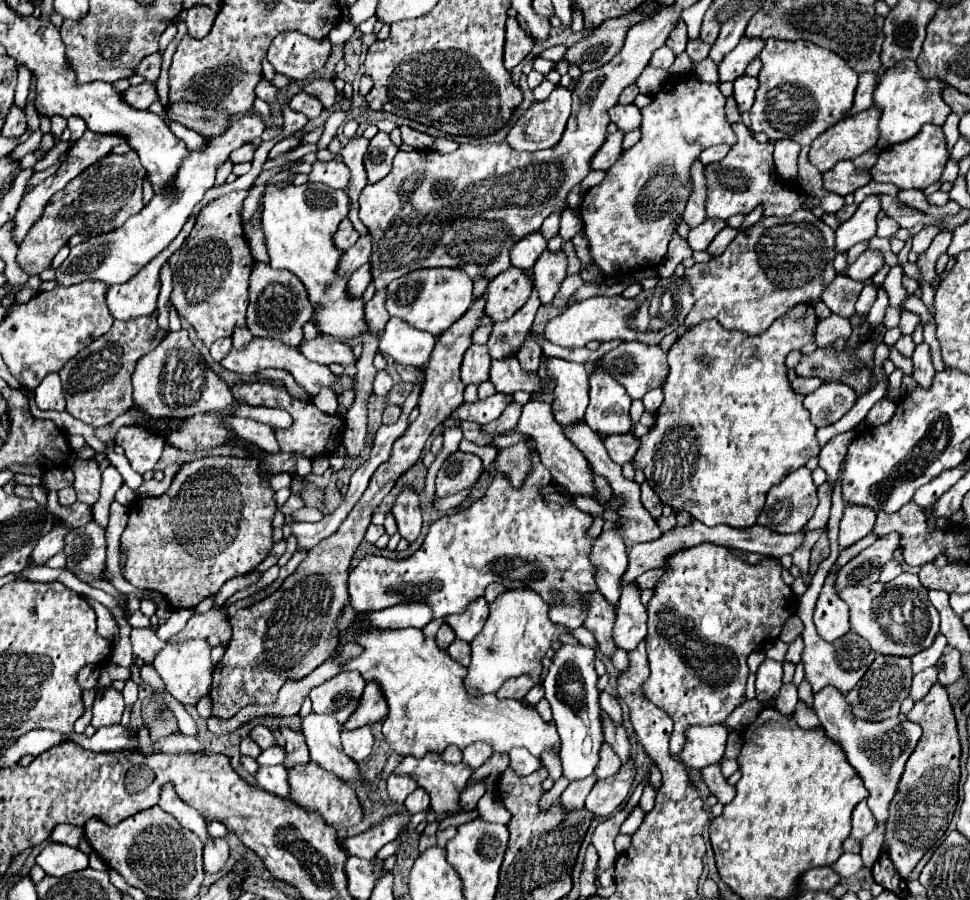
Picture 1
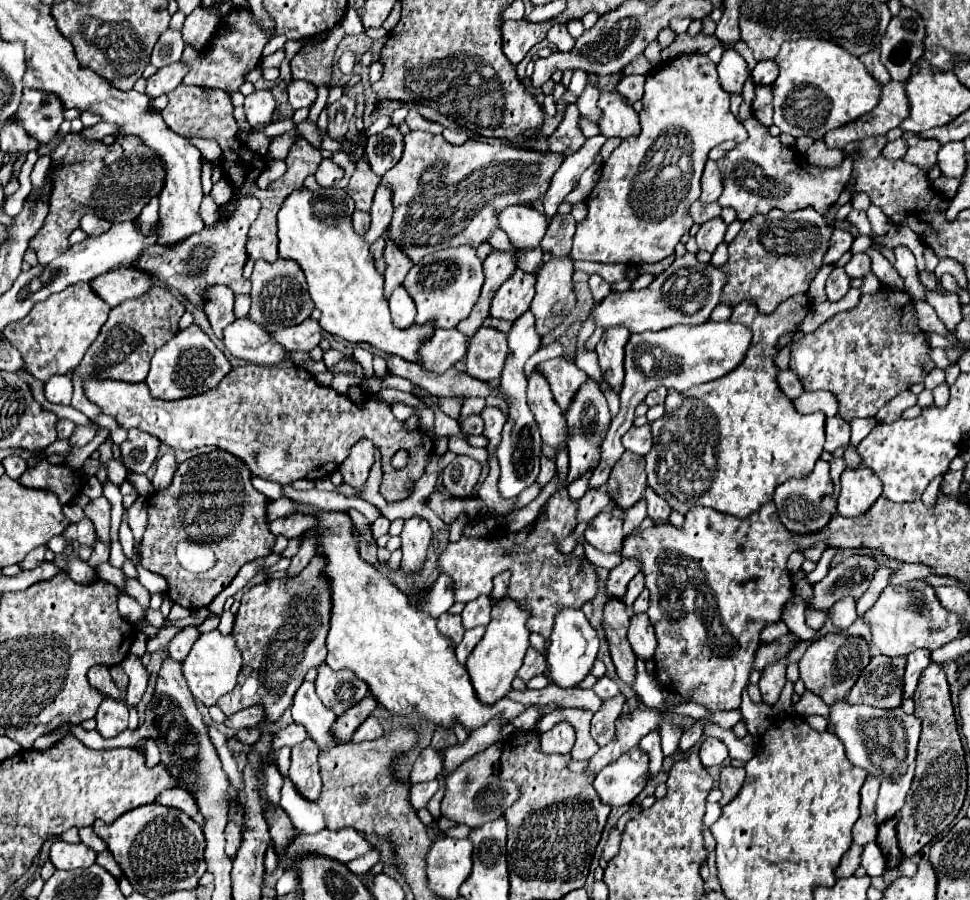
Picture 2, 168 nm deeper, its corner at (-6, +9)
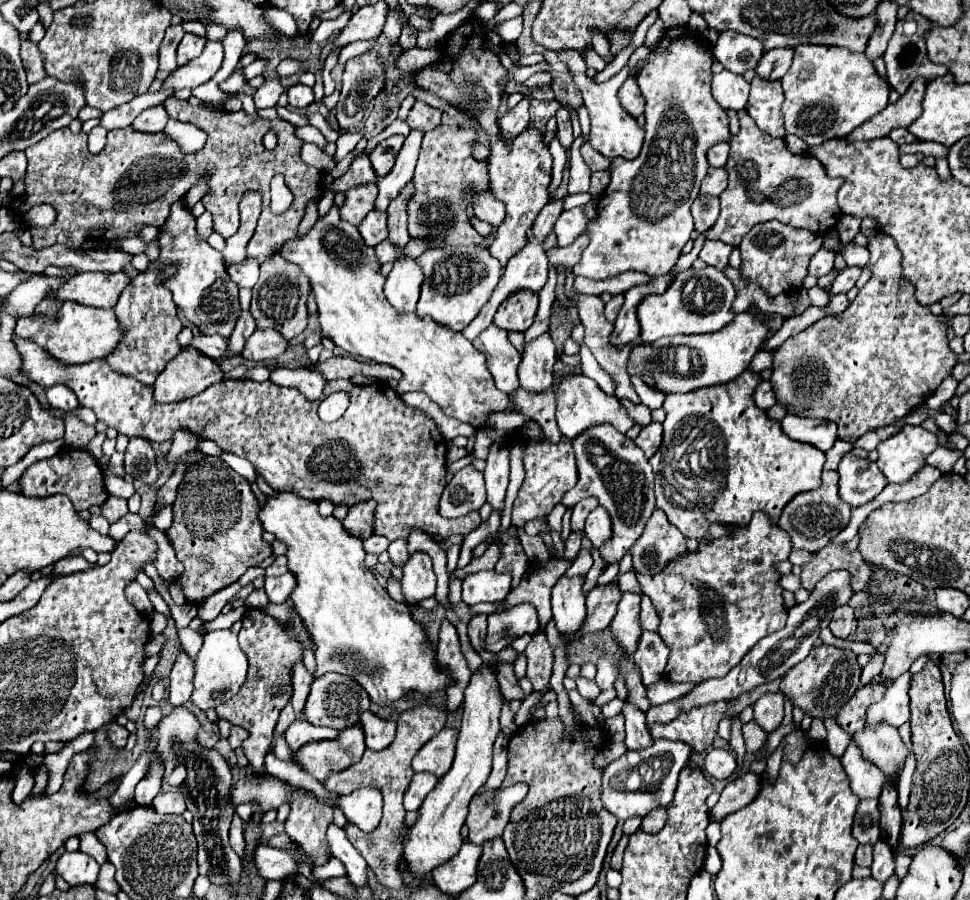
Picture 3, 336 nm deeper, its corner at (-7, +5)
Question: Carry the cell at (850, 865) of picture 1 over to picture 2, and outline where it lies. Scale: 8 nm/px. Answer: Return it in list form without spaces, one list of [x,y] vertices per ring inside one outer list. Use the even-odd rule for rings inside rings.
[[[870,842],[864,846],[860,864],[866,868],[868,876],[880,876],[884,872],[884,856],[880,854],[880,848],[876,846],[876,842]]]

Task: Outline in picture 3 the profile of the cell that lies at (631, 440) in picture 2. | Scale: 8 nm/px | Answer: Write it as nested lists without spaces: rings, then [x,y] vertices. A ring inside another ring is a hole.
[[[651,422],[641,428],[639,436],[635,438],[635,444],[641,446],[641,450],[645,452],[647,458],[651,458],[657,452],[657,448],[661,446],[661,440],[663,440],[663,426],[659,422]]]

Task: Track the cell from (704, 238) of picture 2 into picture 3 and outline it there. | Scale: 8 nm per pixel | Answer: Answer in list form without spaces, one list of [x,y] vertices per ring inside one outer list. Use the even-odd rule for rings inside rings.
[[[705,242],[703,250],[699,252],[699,258],[717,268],[717,270],[725,270],[729,266],[729,254],[733,252],[733,246],[723,244],[723,242]]]

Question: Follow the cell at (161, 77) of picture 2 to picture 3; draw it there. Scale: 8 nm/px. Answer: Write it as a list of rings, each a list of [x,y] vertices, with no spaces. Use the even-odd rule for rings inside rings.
[[[207,40],[203,54],[199,58],[195,58],[193,62],[177,68],[163,82],[163,88],[181,90],[181,88],[195,88],[199,84],[205,84],[215,76],[215,72],[221,68],[221,64],[223,64],[223,46],[221,46],[221,42]]]

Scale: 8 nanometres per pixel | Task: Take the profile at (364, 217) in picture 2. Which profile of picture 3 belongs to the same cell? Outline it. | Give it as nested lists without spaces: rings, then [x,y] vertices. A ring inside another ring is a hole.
[[[381,210],[369,212],[365,222],[361,222],[359,232],[361,232],[367,246],[377,246],[379,242],[387,240],[387,236],[389,236],[389,232],[387,232],[387,212],[381,212]]]

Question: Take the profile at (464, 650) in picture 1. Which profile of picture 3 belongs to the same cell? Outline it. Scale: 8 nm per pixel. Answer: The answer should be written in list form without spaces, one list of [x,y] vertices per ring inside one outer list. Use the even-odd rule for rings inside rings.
[[[519,604],[505,612],[489,614],[489,630],[485,638],[485,648],[491,652],[501,652],[507,642],[523,634],[539,632],[537,610],[533,604]]]

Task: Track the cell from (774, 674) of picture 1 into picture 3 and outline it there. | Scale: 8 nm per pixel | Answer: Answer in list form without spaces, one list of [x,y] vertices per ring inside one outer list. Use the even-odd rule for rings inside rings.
[[[781,692],[761,696],[753,706],[753,720],[767,734],[771,734],[773,730],[777,730],[777,726],[783,720],[783,704],[785,704],[785,698],[783,698]]]

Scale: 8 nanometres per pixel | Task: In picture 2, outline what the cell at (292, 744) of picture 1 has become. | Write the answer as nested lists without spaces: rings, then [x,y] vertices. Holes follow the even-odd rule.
[[[306,738],[304,742],[292,746],[292,766],[288,776],[292,778],[294,786],[298,786],[300,794],[304,794],[308,800],[316,800],[320,794],[320,772],[318,772],[318,754],[320,748],[312,738]]]

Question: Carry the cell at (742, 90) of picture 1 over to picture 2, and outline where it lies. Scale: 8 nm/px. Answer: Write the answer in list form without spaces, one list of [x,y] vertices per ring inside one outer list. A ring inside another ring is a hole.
[[[774,60],[758,62],[756,68],[752,70],[752,80],[756,86],[768,86],[776,80],[776,76],[778,76],[778,66],[774,64]]]

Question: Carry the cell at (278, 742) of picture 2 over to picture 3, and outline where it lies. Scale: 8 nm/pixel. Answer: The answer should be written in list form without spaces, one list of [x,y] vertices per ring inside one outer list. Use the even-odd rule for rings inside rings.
[[[295,720],[287,732],[287,744],[289,748],[295,752],[299,750],[303,744],[307,742],[315,742],[315,740],[335,740],[339,736],[339,730],[333,730],[333,728],[321,728],[321,726],[313,726],[309,722],[303,722],[303,720]]]

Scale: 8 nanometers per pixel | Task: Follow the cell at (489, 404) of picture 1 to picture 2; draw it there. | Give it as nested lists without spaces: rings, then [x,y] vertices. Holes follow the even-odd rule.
[[[486,406],[480,416],[482,416],[484,424],[486,424],[484,436],[490,440],[490,444],[486,448],[488,448],[488,452],[494,452],[496,442],[500,442],[500,430],[504,426],[504,412],[500,408],[496,408],[496,406]]]

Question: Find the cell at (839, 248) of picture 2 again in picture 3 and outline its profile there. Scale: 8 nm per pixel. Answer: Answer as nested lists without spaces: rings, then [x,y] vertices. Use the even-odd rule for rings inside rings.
[[[821,248],[809,262],[809,274],[817,276],[817,278],[829,274],[833,270],[833,260],[835,260],[835,254]]]

